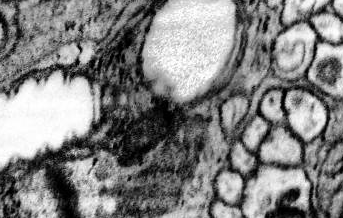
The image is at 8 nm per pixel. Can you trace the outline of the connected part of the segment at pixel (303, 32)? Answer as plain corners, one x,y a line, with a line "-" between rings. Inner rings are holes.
300,20
294,26
286,28
274,44
272,50
272,72
280,80
298,80
306,76
306,70
314,58
314,48
318,34
308,24

